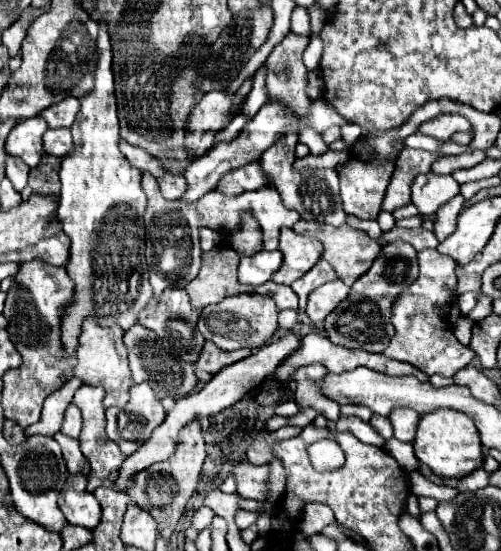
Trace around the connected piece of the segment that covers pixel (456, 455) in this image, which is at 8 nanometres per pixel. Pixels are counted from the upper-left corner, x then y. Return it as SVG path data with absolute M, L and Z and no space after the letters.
M436 409L432 413L422 415L418 421L412 445L414 445L414 455L418 457L418 461L428 465L436 475L442 475L442 477L464 477L464 475L472 473L474 469L482 467L482 461L484 461L482 443L478 441L478 431L476 431L474 421L456 409Z

